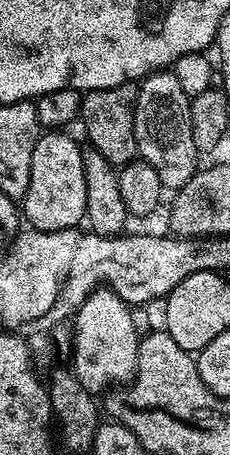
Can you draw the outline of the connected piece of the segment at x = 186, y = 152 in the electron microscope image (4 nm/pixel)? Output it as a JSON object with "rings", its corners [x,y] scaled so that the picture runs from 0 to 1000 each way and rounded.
{"rings":[[[700,154],[652,158],[622,176],[604,178],[591,198],[591,229],[583,242],[583,303],[591,305],[591,330],[604,349],[630,352],[670,374],[687,374],[687,391],[704,391],[717,415],[761,418],[809,409],[826,391],[861,374],[852,345],[861,332],[843,312],[843,286],[826,277],[826,213],[809,198],[791,198],[791,187],[774,182],[774,171],[757,171],[743,154]]]}

